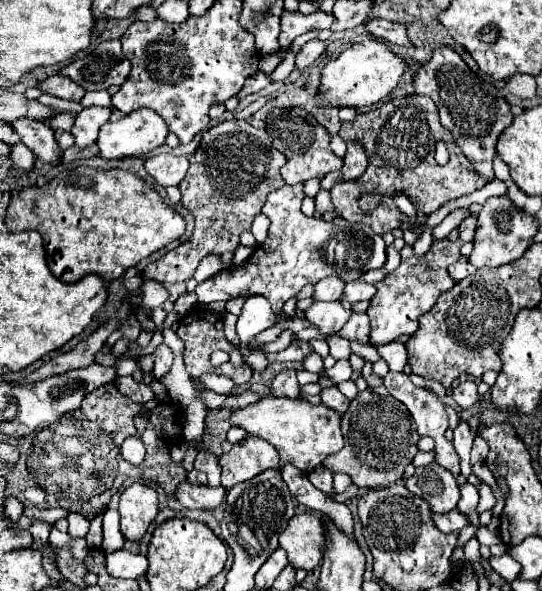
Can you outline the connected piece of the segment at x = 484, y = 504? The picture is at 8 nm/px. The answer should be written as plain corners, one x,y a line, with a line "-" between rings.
482,483
480,487
478,487
478,491
480,491
480,503
478,503
478,513
484,513
484,511
490,511
492,509
492,505
494,505
494,493
492,493
492,489
486,485
486,483

